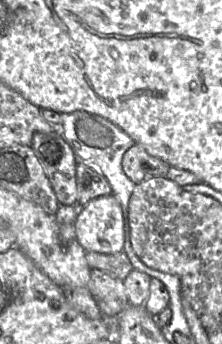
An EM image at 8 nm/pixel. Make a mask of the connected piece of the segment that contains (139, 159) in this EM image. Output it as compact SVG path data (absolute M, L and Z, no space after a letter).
M136 143L124 153L122 158L123 172L134 184L153 177L165 177L170 167L160 158L149 155Z

